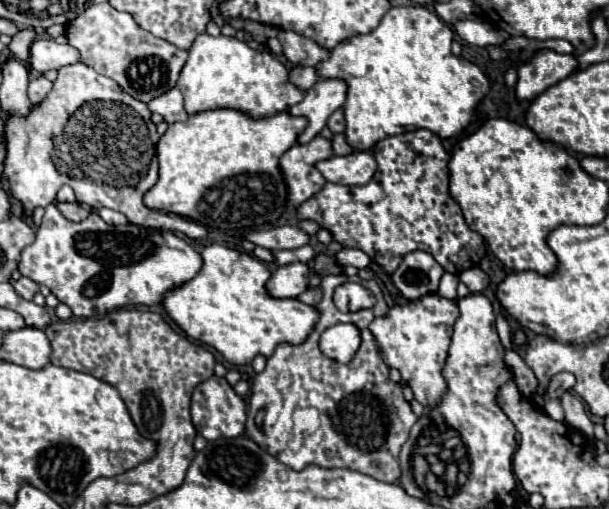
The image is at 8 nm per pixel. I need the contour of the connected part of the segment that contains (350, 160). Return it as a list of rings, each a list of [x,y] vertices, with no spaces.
[[[353,151],[345,157],[331,157],[317,163],[321,175],[339,185],[365,185],[377,171],[377,161],[369,151]]]

